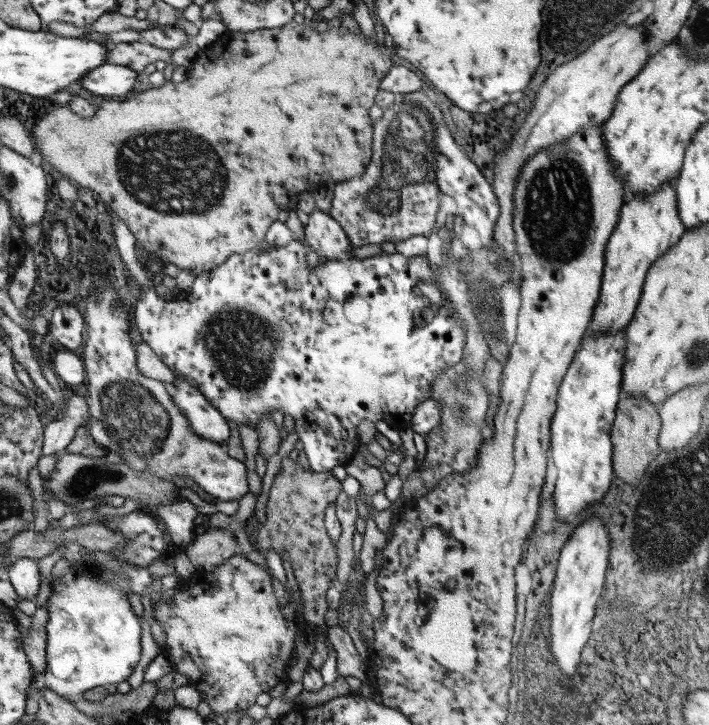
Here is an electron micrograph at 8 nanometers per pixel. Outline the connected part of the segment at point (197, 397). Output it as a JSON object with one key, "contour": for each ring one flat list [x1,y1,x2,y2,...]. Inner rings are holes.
{"contour":[[174,372,174,382,163,382,178,413,187,419,191,430,201,438,225,447,228,438,228,421,213,409,207,399,184,376]]}

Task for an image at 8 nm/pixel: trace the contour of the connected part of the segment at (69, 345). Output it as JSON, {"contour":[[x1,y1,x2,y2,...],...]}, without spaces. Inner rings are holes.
{"contour":[[75,305,54,306,47,331,55,338,54,342,61,344,67,351,74,351,83,342,84,318]]}

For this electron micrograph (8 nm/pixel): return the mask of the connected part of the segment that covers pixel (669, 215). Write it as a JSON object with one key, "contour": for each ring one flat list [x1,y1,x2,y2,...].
{"contour":[[674,181,664,182,657,193,632,196,620,206,619,216,604,248,604,269,599,294,584,336,596,332,604,336,624,328,633,316,644,283,644,276,653,261,673,246,683,234,676,205]]}

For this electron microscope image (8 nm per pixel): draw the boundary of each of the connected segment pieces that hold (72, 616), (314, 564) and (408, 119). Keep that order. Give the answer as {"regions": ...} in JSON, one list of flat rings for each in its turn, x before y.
{"regions":[[[87,564,77,567,71,566,65,574,55,576,49,580,51,595,45,604,47,607,47,623,44,625,45,642,45,670,43,674,35,674,27,687,27,697,36,689,52,690,57,696,75,696,95,687,106,687,125,681,141,662,139,618,133,613,123,590,129,589,127,577,110,571,117,583,103,583,99,580,103,567]],[[282,456,278,461,280,469,273,477,269,492,267,492,267,501,265,504,265,521,256,534,256,548,259,553,265,553,266,550,274,550,277,554,287,554,293,576,297,582,300,591,300,598,303,602,303,617,309,627,315,628,318,633,325,633,327,627,324,625,324,614,327,612,325,603,325,591,329,588,329,582,337,587,336,583,336,545,331,543,323,527,323,514,329,502,334,502,336,496,340,493,340,482,333,477,331,472,309,473,301,467,300,463,293,463,289,457]],[[395,98,391,106,383,108,381,119,372,124,371,160,363,174,334,183,329,216,342,228,343,236,355,247,365,244,391,242,401,244,413,235,428,237,435,224,439,208,435,182,435,150,433,150,433,125,418,106]]]}

